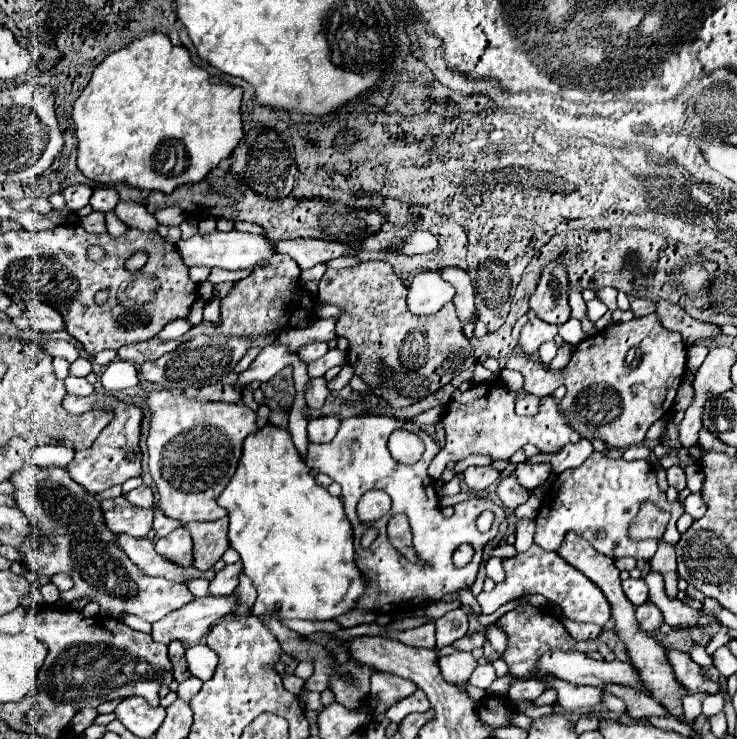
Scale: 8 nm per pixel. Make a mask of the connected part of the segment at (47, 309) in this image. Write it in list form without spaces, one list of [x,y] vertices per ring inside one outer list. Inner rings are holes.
[[[38,300],[26,302],[26,314],[22,318],[14,318],[12,322],[20,330],[58,332],[58,330],[66,328],[64,316],[60,316],[60,312],[56,312],[56,308],[52,308],[44,302],[38,302]]]

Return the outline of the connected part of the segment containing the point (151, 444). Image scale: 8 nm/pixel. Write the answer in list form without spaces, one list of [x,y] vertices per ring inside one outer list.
[[[150,390],[146,394],[150,410],[148,430],[148,468],[156,484],[158,506],[166,516],[182,524],[198,520],[218,520],[226,516],[218,506],[218,496],[230,482],[242,456],[244,438],[254,434],[256,412],[244,404],[200,402],[182,396],[172,396],[168,390]]]

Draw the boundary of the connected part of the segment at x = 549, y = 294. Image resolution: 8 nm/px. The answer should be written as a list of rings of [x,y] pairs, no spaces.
[[[554,260],[542,266],[540,280],[530,296],[530,310],[536,312],[536,316],[550,324],[564,324],[570,318],[570,306],[568,306],[568,274],[562,262]]]

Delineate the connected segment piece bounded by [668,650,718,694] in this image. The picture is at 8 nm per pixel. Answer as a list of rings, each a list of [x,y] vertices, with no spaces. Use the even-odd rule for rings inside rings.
[[[668,650],[668,662],[672,664],[672,672],[674,672],[676,680],[688,692],[708,692],[708,694],[716,694],[718,692],[718,686],[712,680],[702,678],[698,664],[690,658],[688,652]]]

